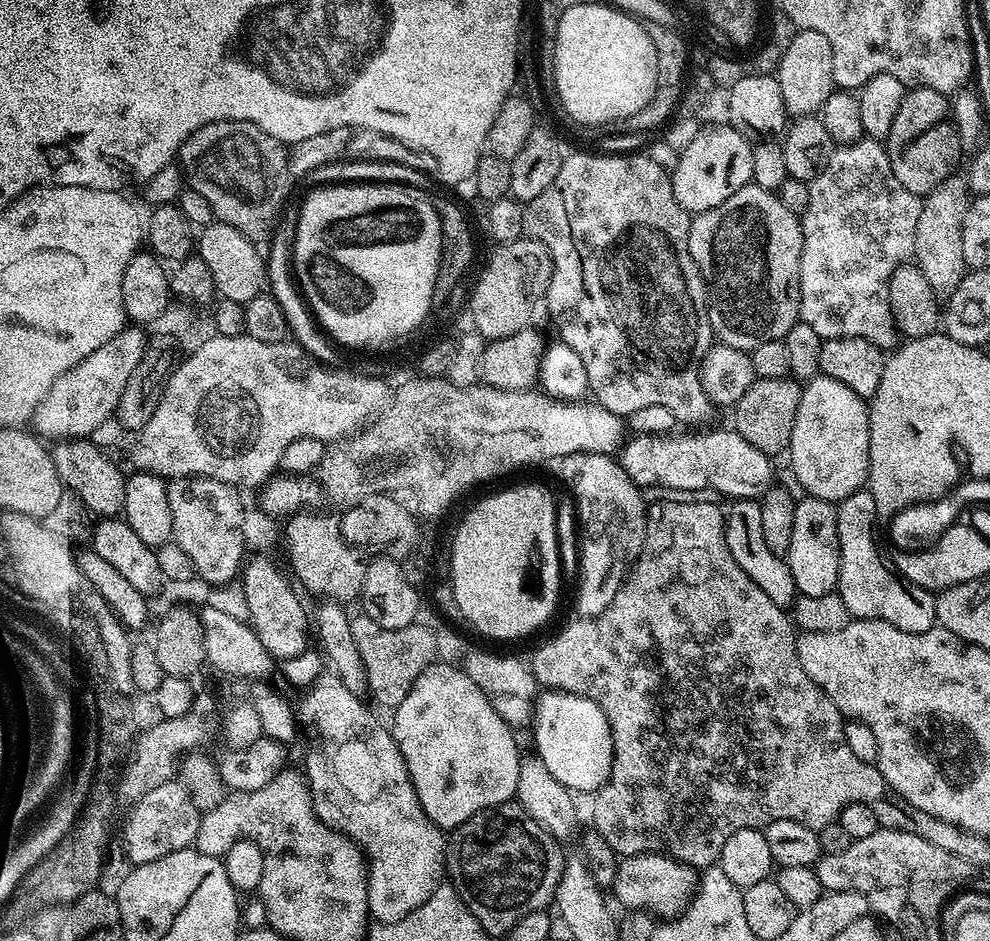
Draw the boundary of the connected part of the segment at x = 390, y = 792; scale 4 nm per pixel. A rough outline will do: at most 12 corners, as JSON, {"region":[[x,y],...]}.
{"region":[[323,674],[313,808],[363,849],[373,921],[445,879],[444,836],[391,731]]}

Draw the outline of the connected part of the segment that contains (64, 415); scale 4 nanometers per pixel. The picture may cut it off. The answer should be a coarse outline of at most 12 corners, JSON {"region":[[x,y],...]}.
{"region":[[125,326],[50,386],[41,437],[91,437],[111,421],[146,347]]}

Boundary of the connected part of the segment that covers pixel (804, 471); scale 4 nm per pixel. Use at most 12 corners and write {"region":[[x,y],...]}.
{"region":[[817,374],[787,446],[807,495],[868,479],[869,405]]}

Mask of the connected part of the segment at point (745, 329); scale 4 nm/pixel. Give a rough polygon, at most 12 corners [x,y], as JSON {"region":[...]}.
{"region":[[749,182],[695,213],[716,340],[751,353],[800,315],[800,220]]}

